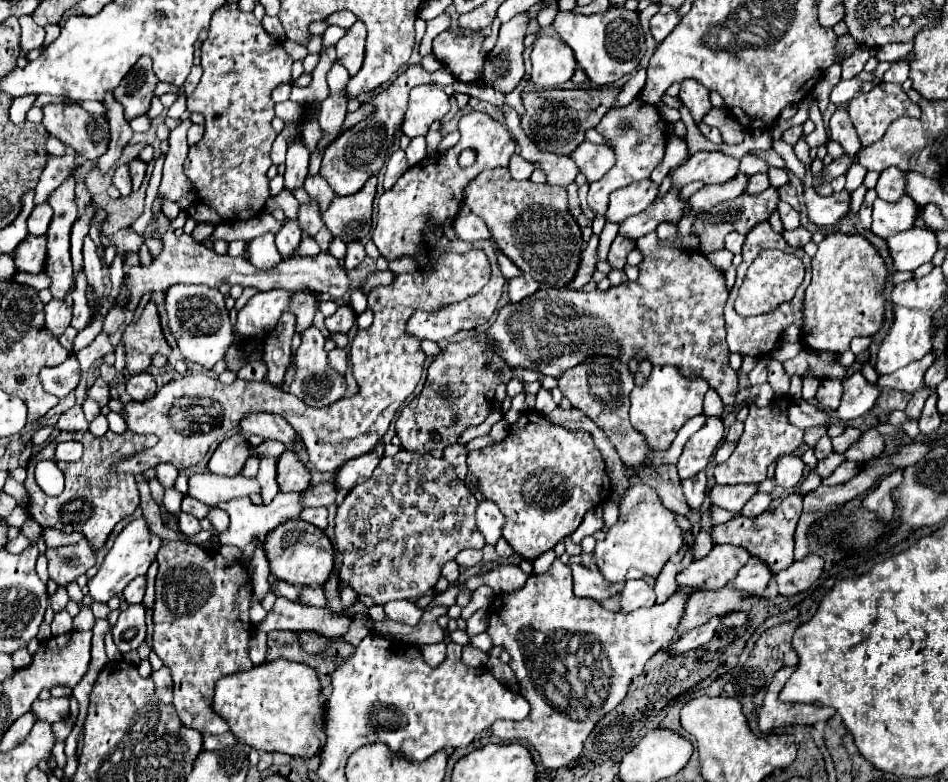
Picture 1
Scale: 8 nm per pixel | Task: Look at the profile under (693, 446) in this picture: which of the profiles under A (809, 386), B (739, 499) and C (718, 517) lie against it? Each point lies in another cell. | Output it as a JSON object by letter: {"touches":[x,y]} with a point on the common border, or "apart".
{"A":"apart","B":"apart","C":"apart"}

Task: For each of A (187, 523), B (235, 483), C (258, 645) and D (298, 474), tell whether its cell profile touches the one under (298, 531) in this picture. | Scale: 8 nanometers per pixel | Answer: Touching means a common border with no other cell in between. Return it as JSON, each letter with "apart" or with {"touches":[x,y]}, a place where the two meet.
{"A":"apart","B":"apart","C":"apart","D":"apart"}

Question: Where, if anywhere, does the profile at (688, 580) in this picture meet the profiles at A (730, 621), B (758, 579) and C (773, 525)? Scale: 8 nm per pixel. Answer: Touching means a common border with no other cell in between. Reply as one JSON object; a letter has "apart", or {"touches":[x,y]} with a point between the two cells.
{"A":"apart","B":{"touches":[740,569]},"C":{"touches":[734,545]}}

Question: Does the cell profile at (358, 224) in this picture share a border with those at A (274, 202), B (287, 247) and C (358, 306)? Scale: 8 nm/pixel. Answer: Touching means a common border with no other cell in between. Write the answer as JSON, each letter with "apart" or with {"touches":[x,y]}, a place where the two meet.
{"A":"apart","B":"apart","C":"apart"}

